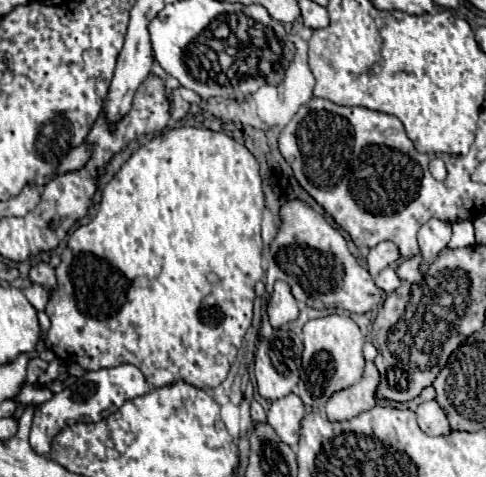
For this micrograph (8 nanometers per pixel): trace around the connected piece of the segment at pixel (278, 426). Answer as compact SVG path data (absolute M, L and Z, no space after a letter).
M290 393L282 399L272 401L266 415L268 415L268 423L276 429L280 439L290 447L296 447L300 439L300 421L304 413L306 411L302 407L300 397L296 393Z

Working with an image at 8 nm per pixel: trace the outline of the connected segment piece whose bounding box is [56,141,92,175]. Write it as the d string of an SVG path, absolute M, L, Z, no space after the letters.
M84 141L82 145L74 147L74 149L66 155L66 159L62 161L62 165L58 165L58 169L56 169L56 175L70 173L70 171L80 171L90 157L92 157L92 145Z

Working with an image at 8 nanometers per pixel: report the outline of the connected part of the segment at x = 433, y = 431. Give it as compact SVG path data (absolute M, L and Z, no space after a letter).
M436 400L418 405L416 417L418 425L420 425L428 435L446 435L446 433L450 433L448 419L446 419L442 407L436 403Z

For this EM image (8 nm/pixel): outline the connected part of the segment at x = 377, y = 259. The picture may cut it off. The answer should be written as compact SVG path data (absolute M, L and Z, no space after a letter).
M390 241L378 243L366 255L366 263L368 263L368 269L372 271L372 275L378 275L382 269L394 265L398 259L400 259L398 247L394 243L390 243Z

